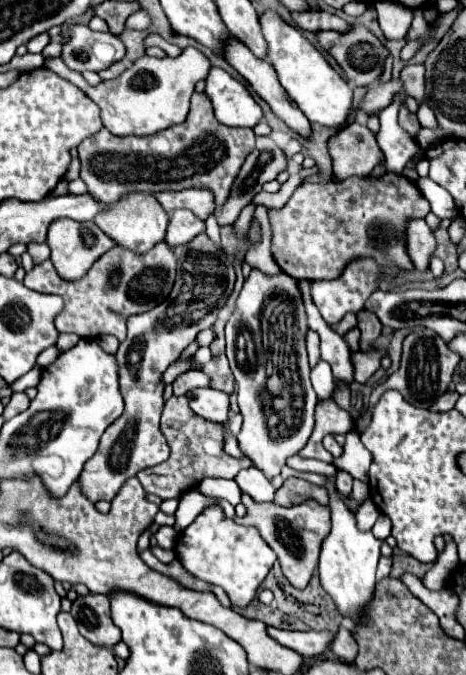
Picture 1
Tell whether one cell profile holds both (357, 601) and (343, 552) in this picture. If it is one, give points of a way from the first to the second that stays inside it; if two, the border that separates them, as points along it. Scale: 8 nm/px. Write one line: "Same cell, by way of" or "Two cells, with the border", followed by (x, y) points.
Same cell, by way of (346, 577)

